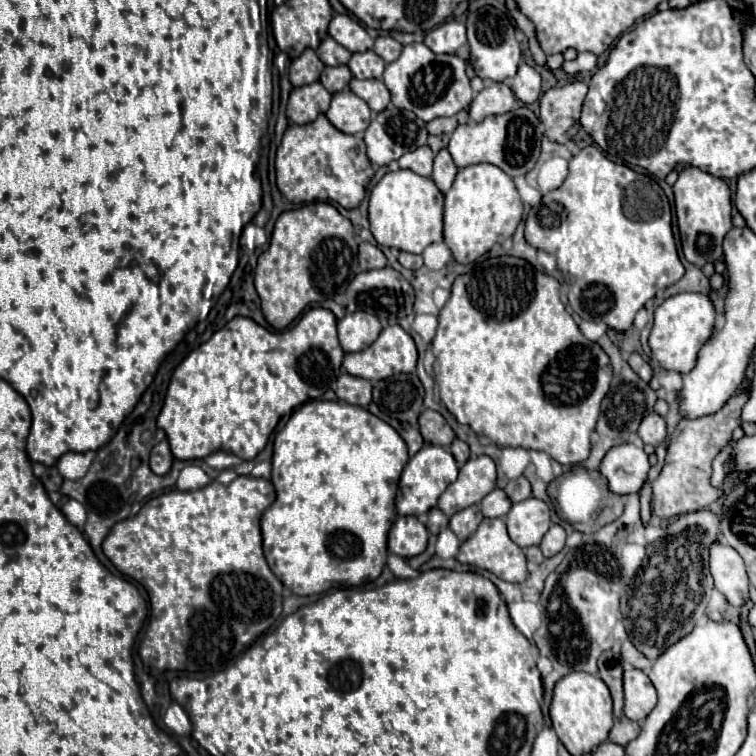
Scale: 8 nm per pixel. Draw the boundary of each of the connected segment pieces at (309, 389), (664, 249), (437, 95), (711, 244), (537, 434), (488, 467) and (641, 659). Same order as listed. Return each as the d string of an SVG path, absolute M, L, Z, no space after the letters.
M313 307L309 309L301 319L299 323L295 323L293 327L285 329L285 331L279 331L279 333L271 333L267 331L265 327L257 325L253 319L249 317L235 317L231 319L223 329L219 329L207 343L203 343L199 349L195 349L181 365L177 365L177 369L173 371L171 375L171 381L169 381L169 387L167 387L167 395L165 395L165 403L163 403L163 409L157 417L157 427L161 427L167 435L167 441L169 441L169 447L173 449L173 455L181 461L191 461L191 459L203 459L207 457L209 453L213 451L227 451L227 453L233 453L245 461L251 461L257 457L257 453L263 451L263 447L267 445L269 441L269 435L273 433L275 425L279 423L279 419L287 413L291 413L295 407L303 405L305 401L309 399L319 399L327 389L333 389L335 387L335 381L339 377L339 371L341 371L341 361L343 361L343 349L337 341L337 329L335 329L335 315L329 311L329 309L323 309L323 307Z
M587 145L583 147L577 155L571 157L569 161L569 175L567 179L563 181L563 185L547 195L543 195L543 201L541 205L533 207L525 219L525 239L531 247L535 249L543 249L547 253L551 253L551 249L555 251L555 259L557 259L557 267L559 271L563 273L563 277L573 277L571 283L569 283L569 303L573 307L573 311L581 317L581 319L599 319L603 321L607 327L615 329L615 331L627 331L633 327L633 319L635 319L635 313L649 301L655 297L657 289L665 289L669 285L675 285L685 269L677 257L677 247L675 247L675 239L673 239L673 231L671 231L671 209L669 209L669 201L663 193L663 189L657 185L655 179L647 177L647 175L639 175L635 171L631 171L629 167L625 165L617 165L613 161L609 161L597 147L593 145Z
M425 43L405 45L401 57L385 67L383 81L391 93L391 103L399 109L417 113L417 117L423 121L453 117L467 109L473 101L473 89L465 73L465 61L457 55L435 55Z
M685 167L673 185L677 225L681 235L681 249L689 263L703 267L705 263L715 263L723 257L723 237L733 227L731 225L731 193L723 179L703 173L697 167Z
M489 257L489 259L475 263L471 273L459 275L455 279L451 297L439 313L439 327L437 327L437 335L431 343L431 351L435 355L433 371L435 371L435 381L439 385L441 401L445 403L449 413L453 411L455 419L461 425L469 425L477 435L489 437L491 443L495 443L497 447L523 447L523 449L545 451L545 453L549 453L549 457L553 457L561 465L577 465L589 457L591 433L593 433L597 417L601 413L599 405L601 405L601 399L607 395L609 383L611 383L611 365L609 365L609 357L603 353L603 349L597 343L587 341L583 337L583 333L579 331L577 323L573 321L573 317L565 311L565 305L561 303L557 279L537 271L531 263L527 263L525 259L519 259L519 257Z
M471 457L461 469L455 483L439 497L437 507L451 517L453 513L479 503L487 493L495 489L495 463L491 457Z
M625 641L623 647L621 647L621 655L623 655L623 661L641 669L641 671L647 671L651 667L651 661L631 643L631 641Z

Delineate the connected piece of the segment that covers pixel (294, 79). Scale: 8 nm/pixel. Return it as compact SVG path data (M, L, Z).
M305 49L297 59L293 59L293 63L289 67L289 81L293 87L303 87L303 85L315 83L321 77L321 69L325 69L325 65L315 55L315 51Z

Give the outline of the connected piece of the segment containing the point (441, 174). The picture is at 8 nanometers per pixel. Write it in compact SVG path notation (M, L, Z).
M441 149L437 153L437 157L435 157L431 179L435 181L435 185L437 185L437 189L441 193L447 193L449 187L453 185L453 181L455 181L455 175L457 175L457 167L455 167L449 151L447 149Z

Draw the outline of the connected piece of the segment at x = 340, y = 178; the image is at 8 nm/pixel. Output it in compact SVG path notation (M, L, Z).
M325 115L303 127L291 125L285 131L277 149L275 169L279 191L295 205L335 201L345 209L355 209L363 201L365 187L373 177L373 167L365 155L363 139L341 133Z

